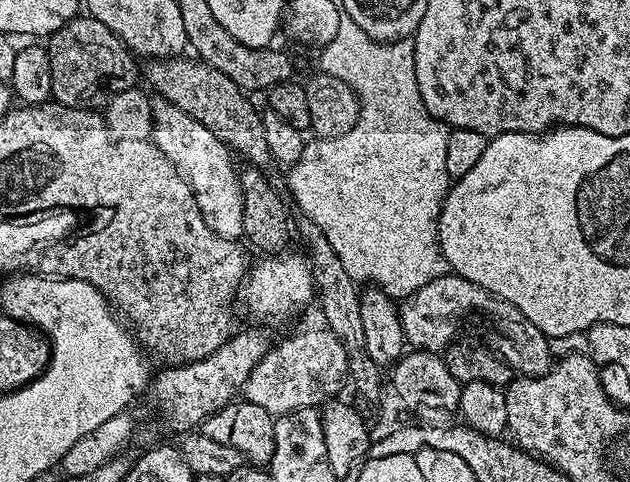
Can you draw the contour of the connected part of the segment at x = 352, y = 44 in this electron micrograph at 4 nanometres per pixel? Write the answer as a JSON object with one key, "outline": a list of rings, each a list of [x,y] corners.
{"outline":[[[343,16],[337,36],[318,51],[322,73],[345,80],[359,95],[357,124],[345,136],[311,140],[303,147],[301,160],[286,171],[290,201],[299,205],[300,215],[325,234],[345,272],[356,284],[366,278],[395,300],[424,288],[425,284],[448,273],[439,247],[439,213],[453,180],[445,172],[445,151],[451,130],[425,108],[415,75],[415,43],[411,38],[376,42],[353,20]]]}

